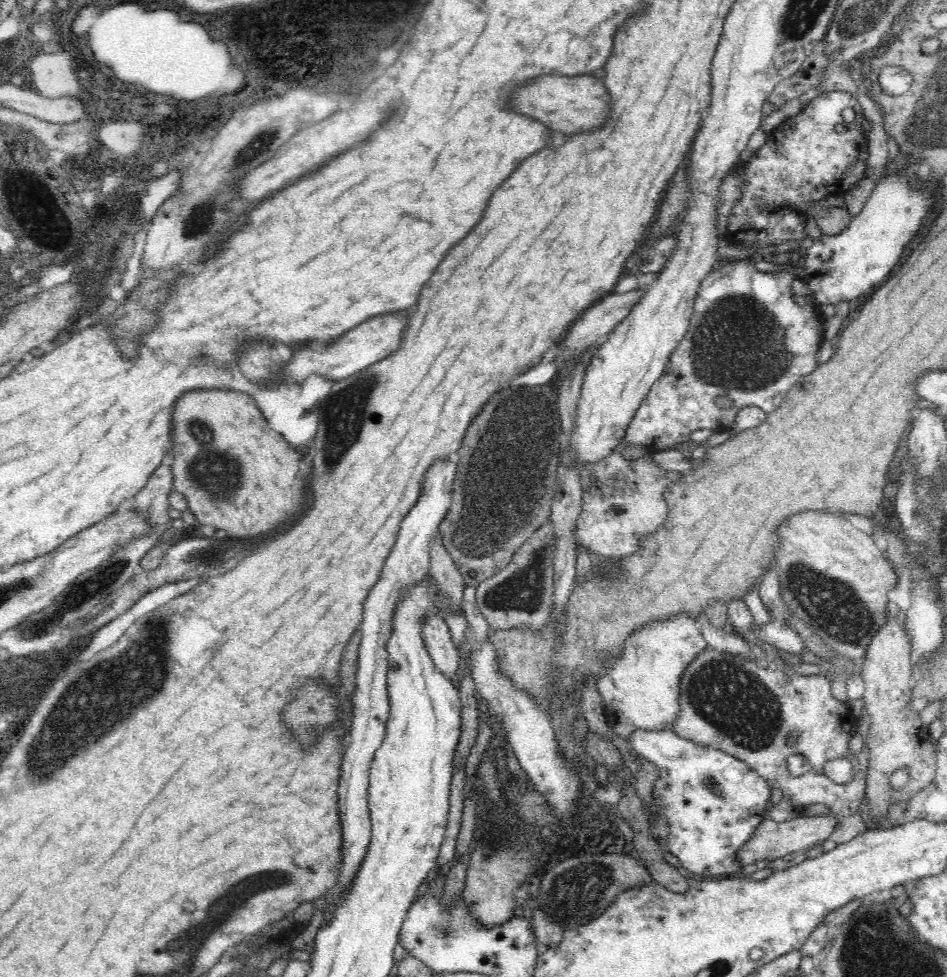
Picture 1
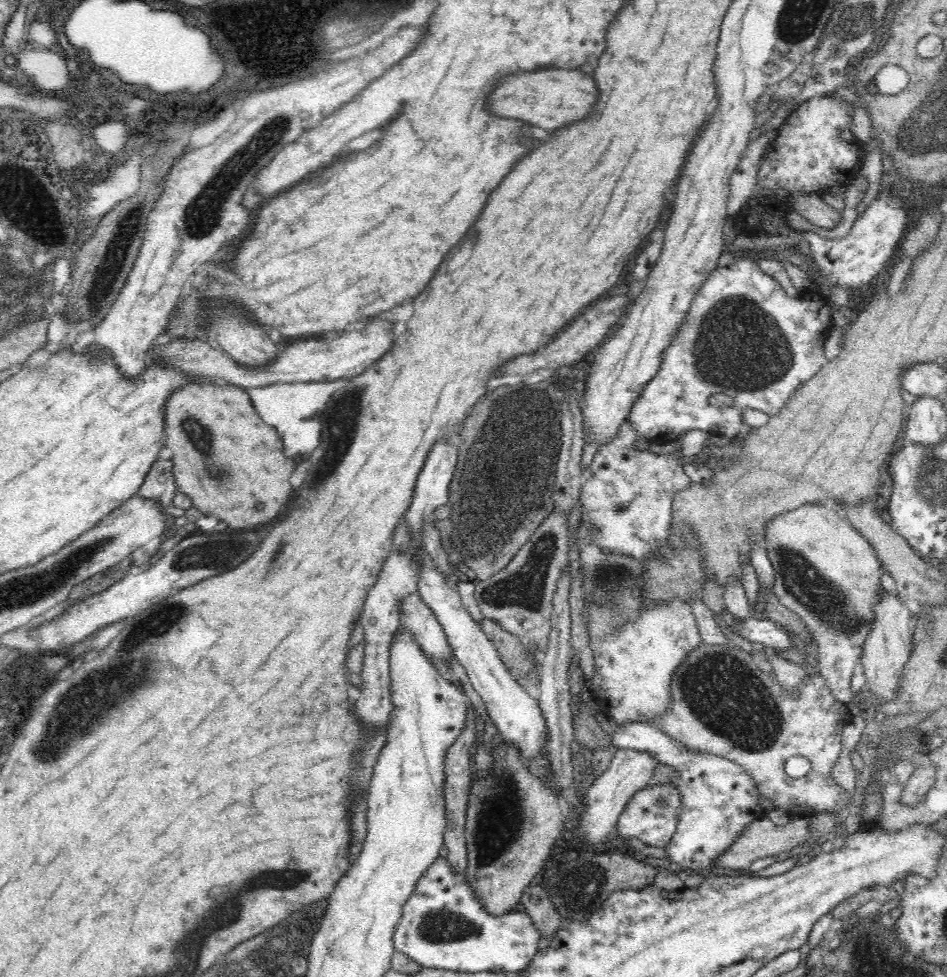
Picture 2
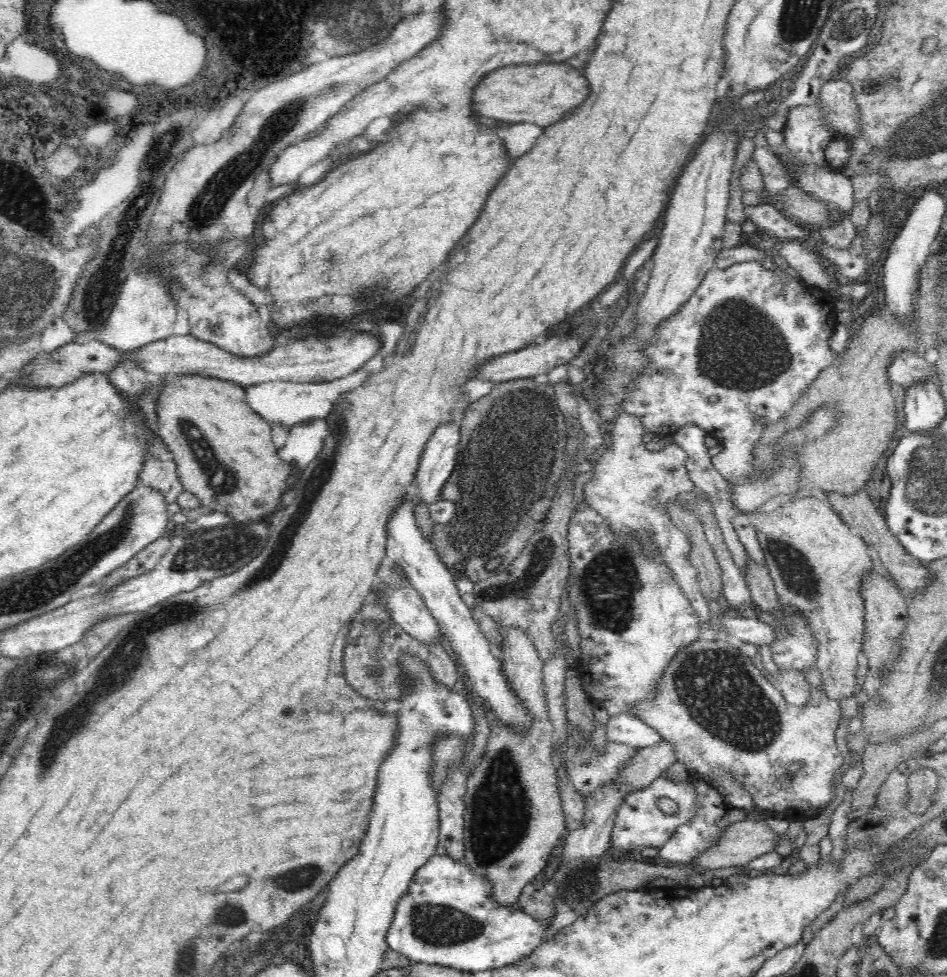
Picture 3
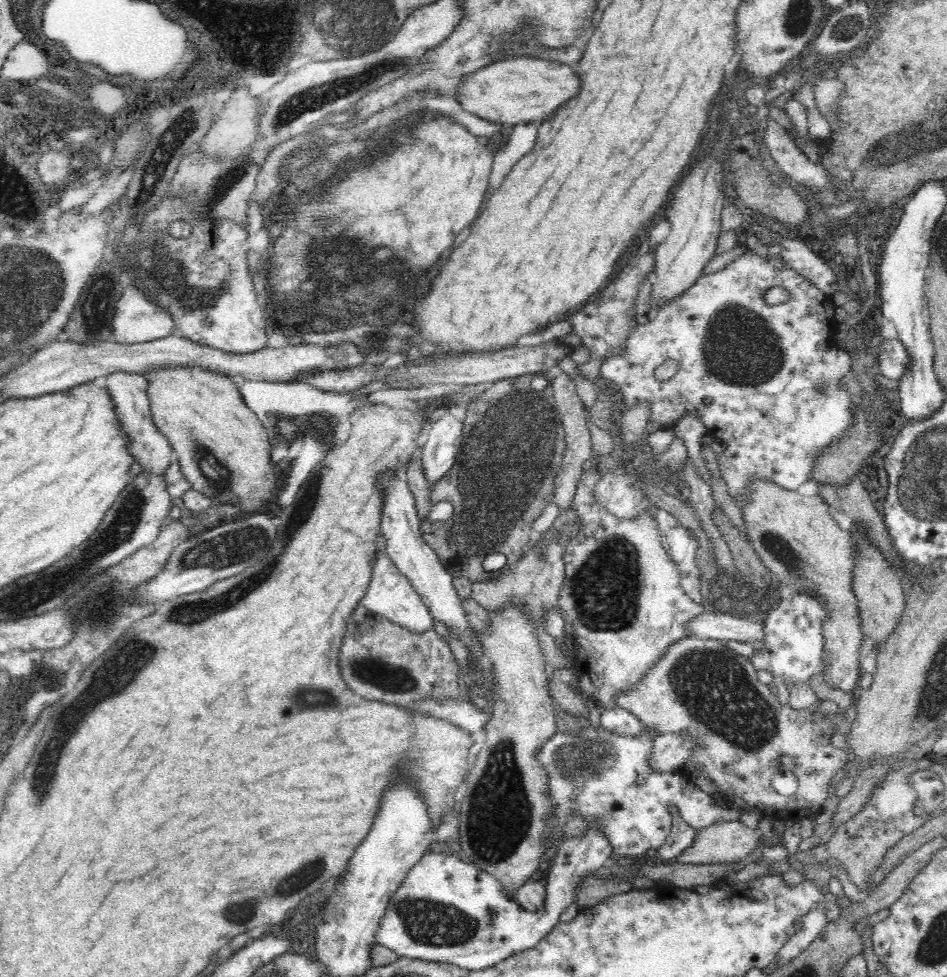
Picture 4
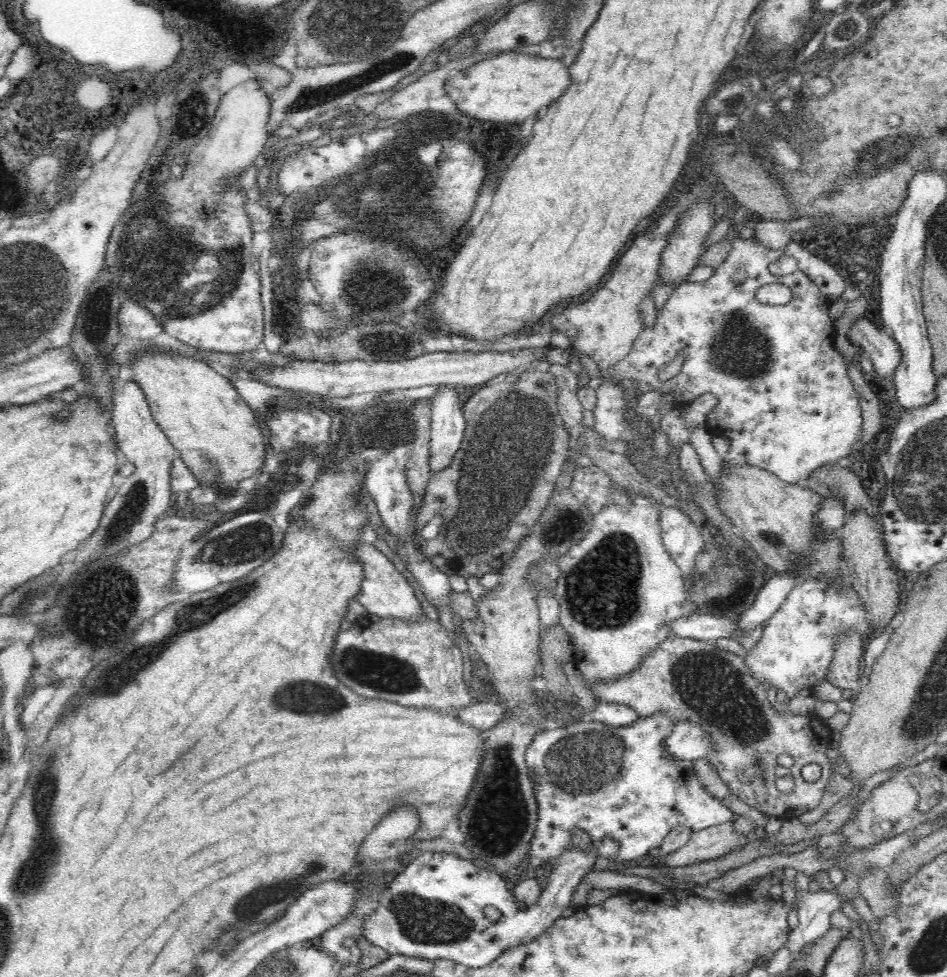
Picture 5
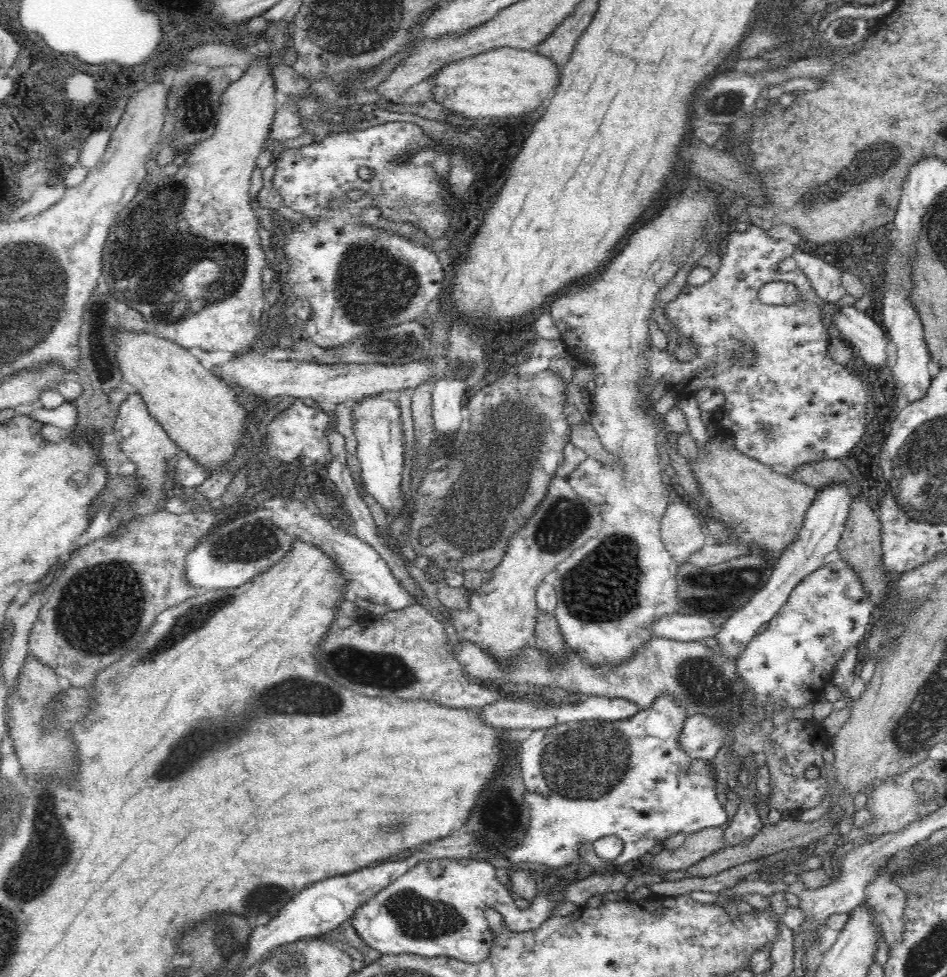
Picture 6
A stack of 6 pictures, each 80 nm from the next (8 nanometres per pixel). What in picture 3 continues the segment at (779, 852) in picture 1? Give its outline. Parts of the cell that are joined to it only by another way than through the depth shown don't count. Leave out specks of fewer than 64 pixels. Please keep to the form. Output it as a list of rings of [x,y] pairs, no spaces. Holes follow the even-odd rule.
[[[746,820],[730,823],[729,827],[721,832],[719,843],[702,851],[691,862],[692,865],[705,869],[730,868],[730,866],[745,867],[757,856],[774,851],[774,847],[780,838],[786,838],[786,833],[782,835],[774,833],[765,820]]]

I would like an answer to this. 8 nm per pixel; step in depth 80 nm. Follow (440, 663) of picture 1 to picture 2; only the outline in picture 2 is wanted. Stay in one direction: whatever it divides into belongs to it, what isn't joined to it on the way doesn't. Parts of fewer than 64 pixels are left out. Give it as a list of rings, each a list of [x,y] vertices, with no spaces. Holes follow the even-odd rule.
[[[418,591],[407,594],[401,600],[399,621],[401,628],[414,635],[424,653],[430,655],[433,660],[443,660],[450,665],[454,654],[443,626],[421,599]]]

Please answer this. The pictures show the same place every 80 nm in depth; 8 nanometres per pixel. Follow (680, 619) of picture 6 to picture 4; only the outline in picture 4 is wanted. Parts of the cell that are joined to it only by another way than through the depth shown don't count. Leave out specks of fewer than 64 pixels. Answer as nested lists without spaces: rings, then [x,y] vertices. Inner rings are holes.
[[[706,609],[702,614],[687,620],[684,624],[690,637],[704,637],[704,639],[722,642],[738,641],[754,644],[764,640],[766,631],[760,620],[746,619],[726,613],[716,613]]]

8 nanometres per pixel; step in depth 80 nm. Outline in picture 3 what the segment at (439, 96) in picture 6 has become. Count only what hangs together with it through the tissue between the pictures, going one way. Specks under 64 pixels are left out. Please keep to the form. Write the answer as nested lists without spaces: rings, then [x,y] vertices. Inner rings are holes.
[[[532,64],[532,66],[504,66],[474,88],[474,110],[482,116],[502,122],[534,122],[548,126],[558,122],[568,110],[576,108],[588,96],[589,82],[582,72],[568,64]]]

